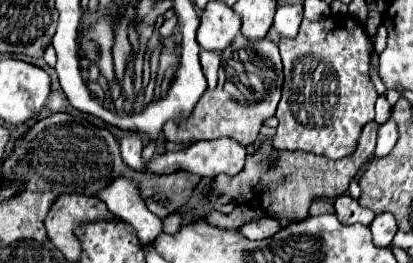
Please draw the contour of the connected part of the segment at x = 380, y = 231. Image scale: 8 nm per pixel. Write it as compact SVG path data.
M379 214L375 216L375 220L371 222L371 234L373 234L373 244L375 246L389 246L395 232L397 232L397 224L393 214Z

